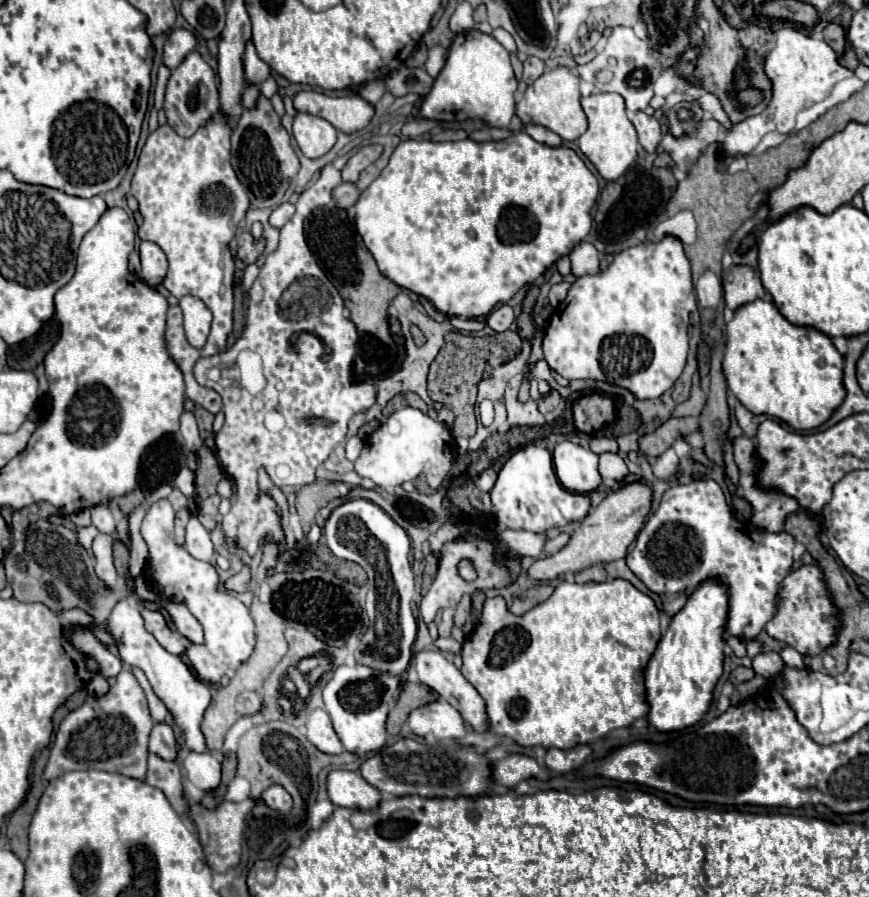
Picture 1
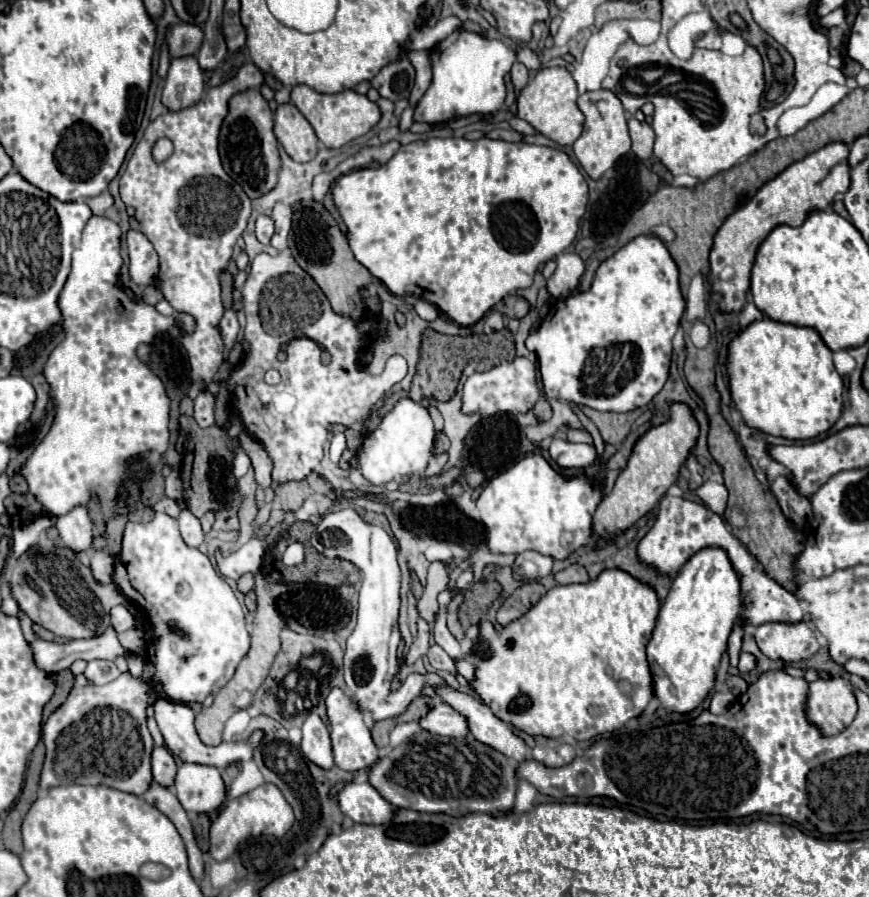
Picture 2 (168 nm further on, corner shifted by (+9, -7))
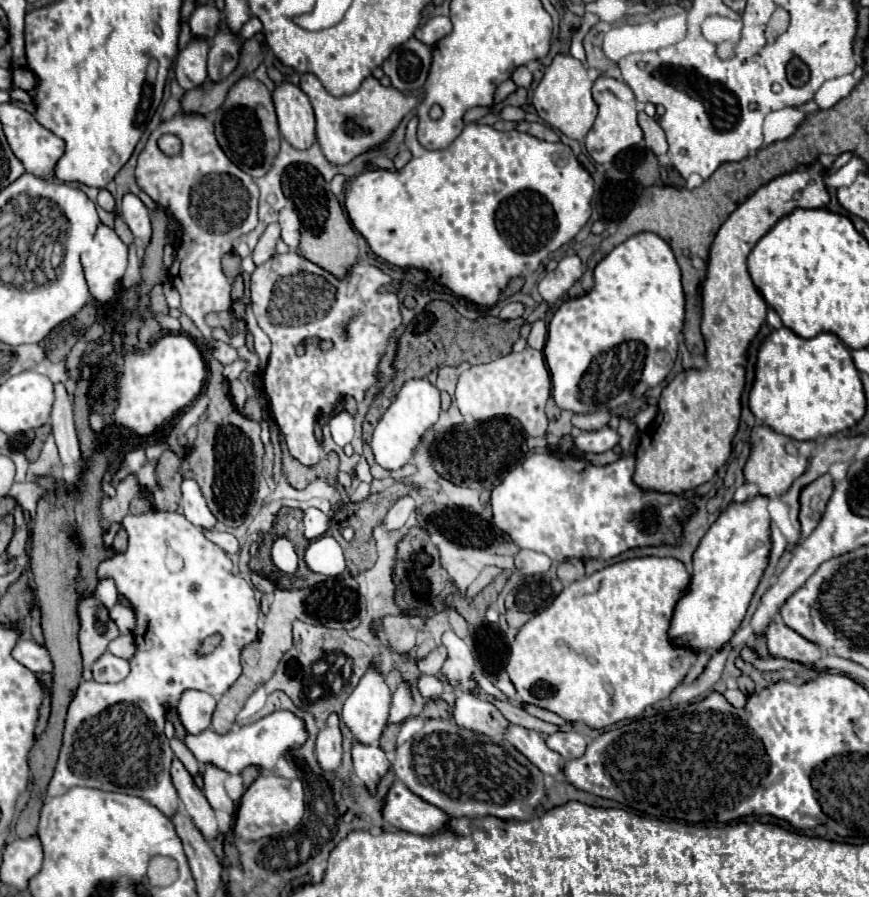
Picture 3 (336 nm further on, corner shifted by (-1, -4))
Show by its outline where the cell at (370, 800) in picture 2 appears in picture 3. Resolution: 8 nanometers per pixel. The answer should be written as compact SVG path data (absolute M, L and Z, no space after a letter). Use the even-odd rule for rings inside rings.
M393 781L387 791L381 815L395 829L403 829L417 835L429 835L439 831L449 817L431 803L425 803L417 795L413 795L401 781Z

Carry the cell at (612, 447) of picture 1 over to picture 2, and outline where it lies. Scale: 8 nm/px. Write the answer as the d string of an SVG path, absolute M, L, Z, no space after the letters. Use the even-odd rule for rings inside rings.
M571 428L567 432L567 440L569 442L585 442L585 444L593 442L593 438L591 438L591 434L587 430L577 430L577 428Z

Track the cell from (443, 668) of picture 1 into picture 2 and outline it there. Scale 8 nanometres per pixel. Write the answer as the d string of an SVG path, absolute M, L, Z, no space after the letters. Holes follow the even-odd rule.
M441 686L435 690L443 698L443 702L447 702L449 706L455 706L455 710L459 710L461 714L467 714L469 730L479 742L499 750L501 754L515 760L517 764L527 760L527 752L529 752L527 744L511 730L511 726L505 720L497 718L491 712L491 708L487 708L485 704L477 702L475 698L451 686Z

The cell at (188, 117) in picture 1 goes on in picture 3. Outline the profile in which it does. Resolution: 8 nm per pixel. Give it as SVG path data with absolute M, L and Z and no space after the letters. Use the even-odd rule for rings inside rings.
M193 39L179 55L175 63L175 77L177 83L189 91L195 87L201 87L205 79L205 63L207 63L207 41L205 39Z

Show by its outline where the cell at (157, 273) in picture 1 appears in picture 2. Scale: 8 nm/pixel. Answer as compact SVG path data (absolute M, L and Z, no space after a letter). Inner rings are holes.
M139 230L127 232L127 246L129 246L129 272L131 280L139 286L153 284L159 270L159 256L153 250L153 244L147 236Z

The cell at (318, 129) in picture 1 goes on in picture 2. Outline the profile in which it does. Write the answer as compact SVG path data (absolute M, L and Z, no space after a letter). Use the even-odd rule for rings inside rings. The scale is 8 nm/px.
M291 102L277 106L273 132L295 162L309 162L315 158L319 140L315 138L311 124Z

